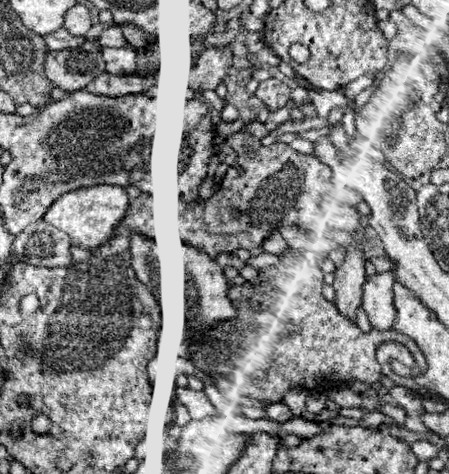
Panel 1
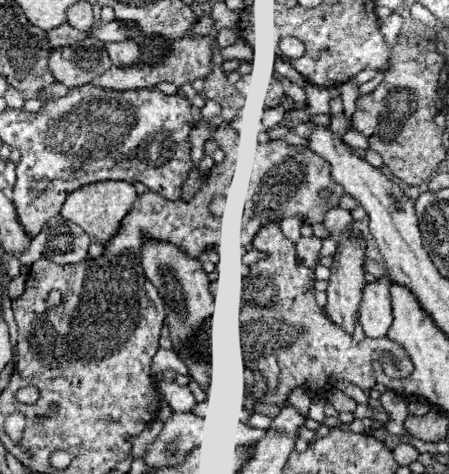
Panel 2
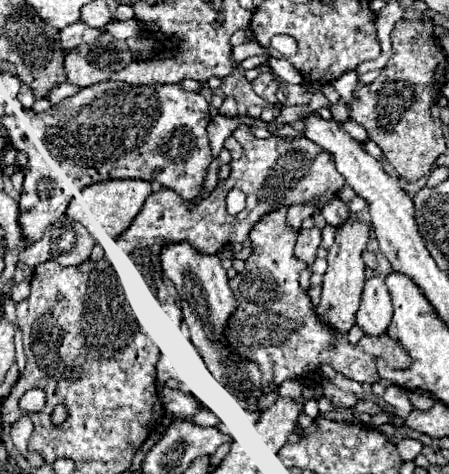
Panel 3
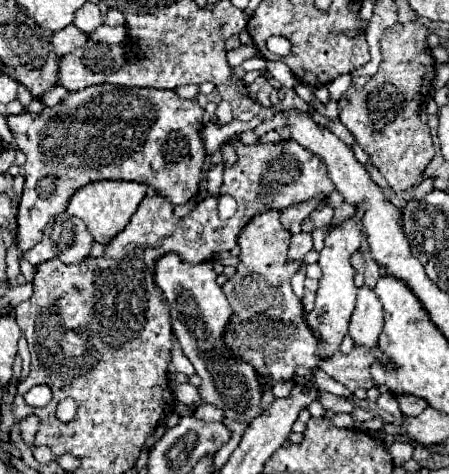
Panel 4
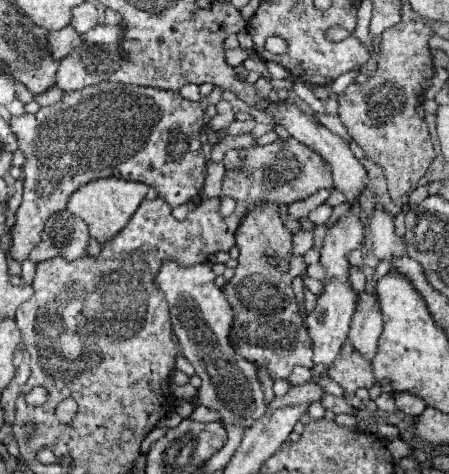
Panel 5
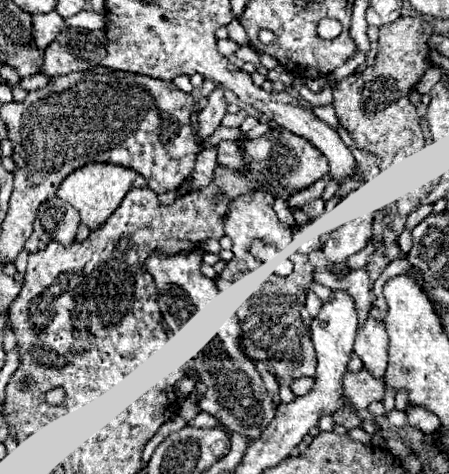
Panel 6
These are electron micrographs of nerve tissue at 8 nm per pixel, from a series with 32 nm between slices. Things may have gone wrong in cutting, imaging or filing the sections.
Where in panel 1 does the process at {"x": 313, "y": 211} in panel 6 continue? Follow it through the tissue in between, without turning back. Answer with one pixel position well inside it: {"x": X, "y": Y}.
{"x": 343, "y": 217}

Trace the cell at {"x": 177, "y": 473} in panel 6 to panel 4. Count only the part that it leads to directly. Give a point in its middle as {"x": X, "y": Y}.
{"x": 173, "y": 457}

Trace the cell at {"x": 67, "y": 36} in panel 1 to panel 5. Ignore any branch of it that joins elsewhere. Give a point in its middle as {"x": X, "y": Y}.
{"x": 60, "y": 43}

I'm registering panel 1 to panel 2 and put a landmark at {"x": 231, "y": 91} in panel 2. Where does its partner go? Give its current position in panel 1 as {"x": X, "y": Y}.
{"x": 252, "y": 97}

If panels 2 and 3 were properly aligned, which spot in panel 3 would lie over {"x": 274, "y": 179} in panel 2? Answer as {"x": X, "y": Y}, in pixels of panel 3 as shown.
{"x": 278, "y": 172}

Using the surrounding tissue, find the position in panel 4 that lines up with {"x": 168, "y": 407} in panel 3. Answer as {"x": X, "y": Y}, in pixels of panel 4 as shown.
{"x": 177, "y": 401}

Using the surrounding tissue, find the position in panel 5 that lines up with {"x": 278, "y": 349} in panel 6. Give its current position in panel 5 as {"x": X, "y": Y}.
{"x": 274, "y": 344}

